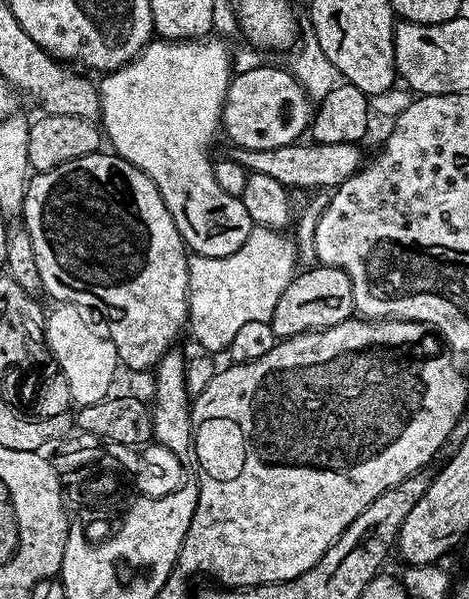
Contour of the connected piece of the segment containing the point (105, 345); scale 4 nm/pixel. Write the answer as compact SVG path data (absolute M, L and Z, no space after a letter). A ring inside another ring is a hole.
M59 303L55 310L46 314L45 349L51 352L56 361L58 372L63 373L69 381L72 402L82 407L97 404L112 396L112 385L116 381L121 362L117 355L117 347L111 338L99 333L83 318L78 304Z

